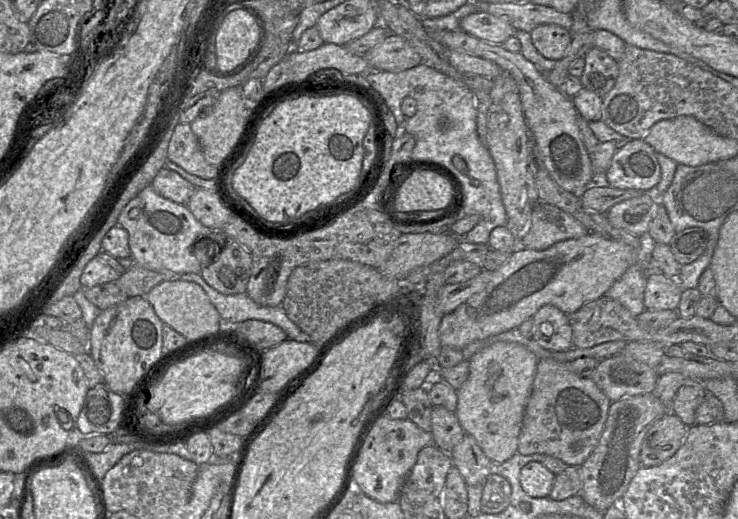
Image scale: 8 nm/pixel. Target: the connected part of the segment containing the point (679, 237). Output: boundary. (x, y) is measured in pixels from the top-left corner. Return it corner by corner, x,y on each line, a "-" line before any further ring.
690,227
676,232
668,246
676,261
687,265
704,253
707,244
707,232
700,227

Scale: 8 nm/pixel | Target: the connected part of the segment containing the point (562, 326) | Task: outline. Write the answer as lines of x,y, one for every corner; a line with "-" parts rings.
553,305
542,306
532,317
533,339
546,350
567,351
572,345
572,328
567,314

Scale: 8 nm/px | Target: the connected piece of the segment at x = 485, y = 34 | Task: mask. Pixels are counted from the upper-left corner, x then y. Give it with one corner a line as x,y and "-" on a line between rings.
476,11
465,16
460,22
464,32
494,44
503,44
515,28
505,19
488,12

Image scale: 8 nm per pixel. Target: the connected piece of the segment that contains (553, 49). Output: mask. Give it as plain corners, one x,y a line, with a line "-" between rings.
544,23
534,27
530,36
536,49
546,58
561,59
569,46
572,34
558,24

